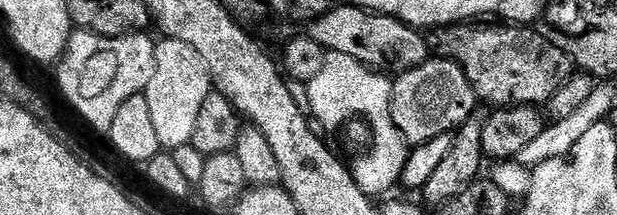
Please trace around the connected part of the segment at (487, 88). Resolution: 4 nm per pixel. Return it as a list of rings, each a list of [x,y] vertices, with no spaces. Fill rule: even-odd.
[[[458,24],[456,26],[438,26],[437,29],[428,31],[427,41],[429,43],[430,51],[432,51],[436,57],[451,60],[455,64],[459,64],[459,68],[463,68],[463,72],[467,76],[467,80],[471,84],[471,88],[475,93],[477,93],[477,97],[482,103],[490,102],[490,107],[493,108],[504,108],[507,106],[532,106],[534,108],[541,108],[551,100],[551,96],[555,96],[555,92],[559,92],[559,88],[563,88],[563,84],[565,81],[567,81],[568,78],[573,77],[575,73],[575,67],[572,57],[570,57],[567,52],[565,55],[566,47],[558,43],[551,43],[549,40],[544,39],[536,28],[530,28],[525,24],[493,24],[497,26],[481,25],[485,24]]]

